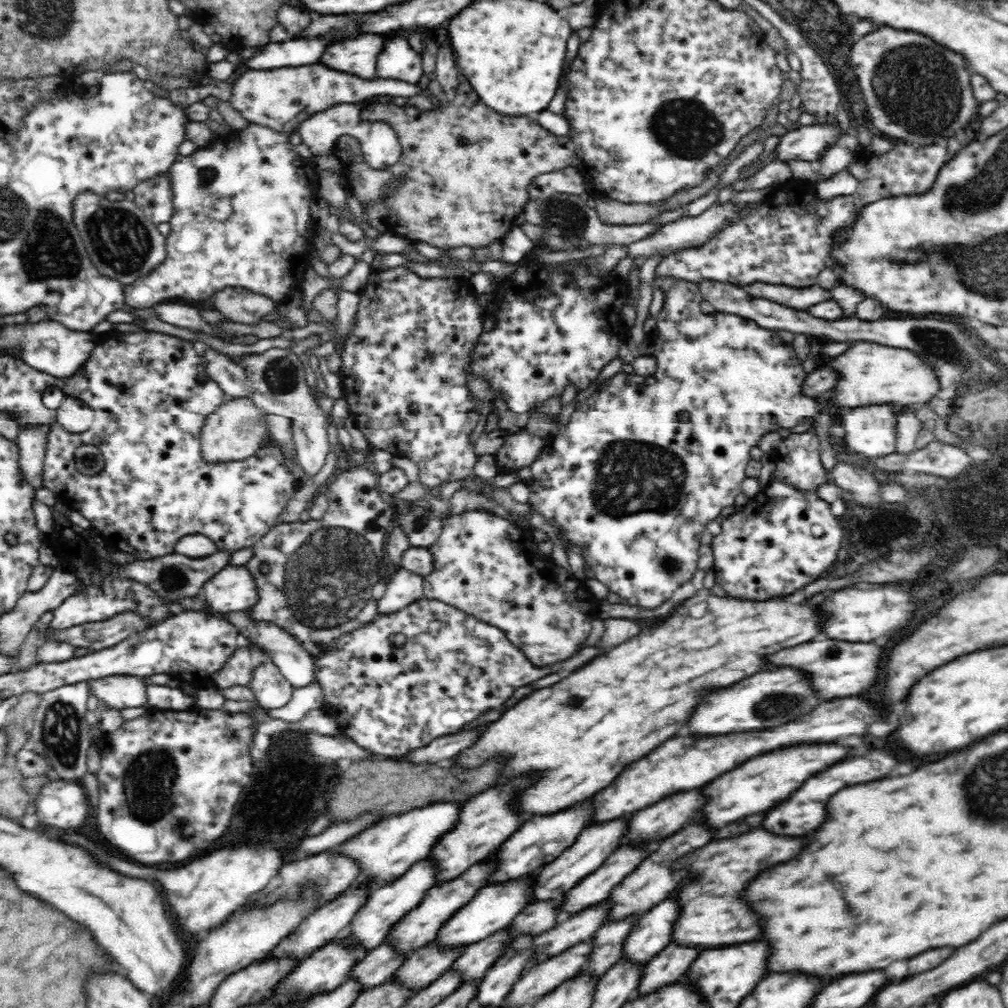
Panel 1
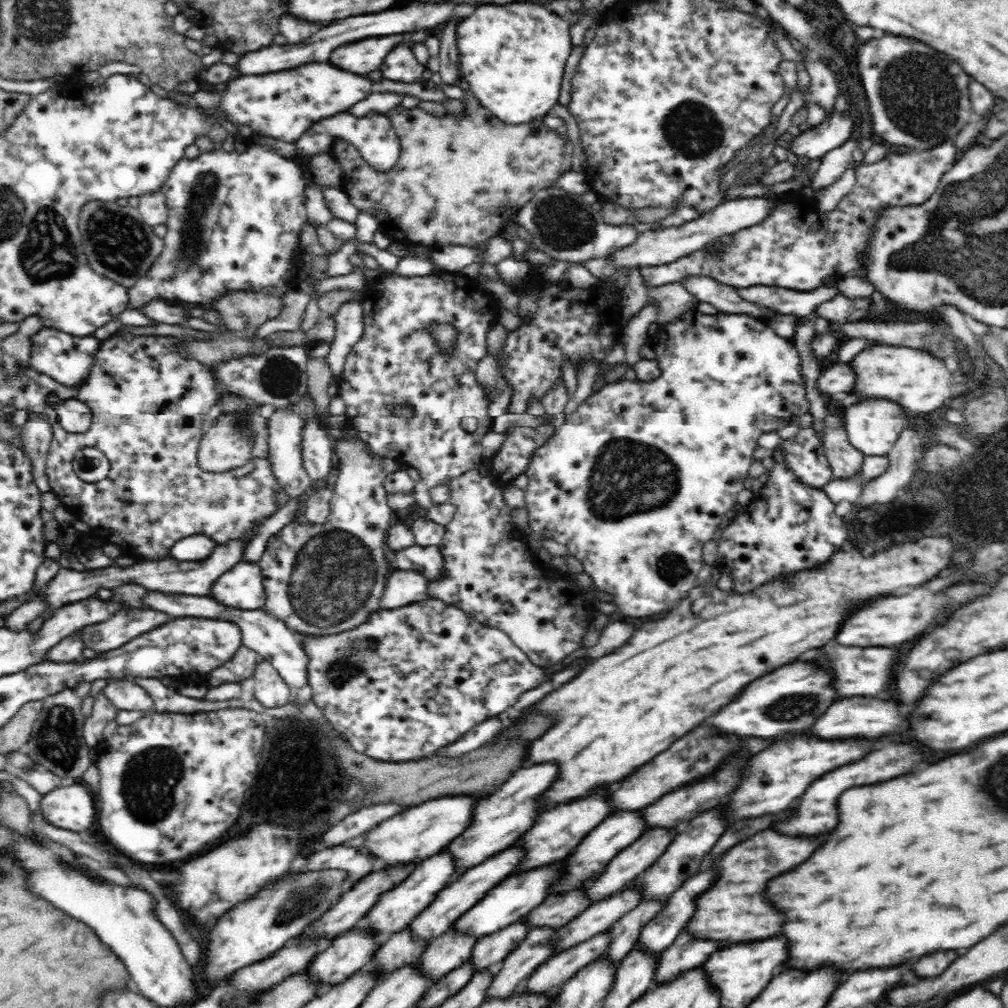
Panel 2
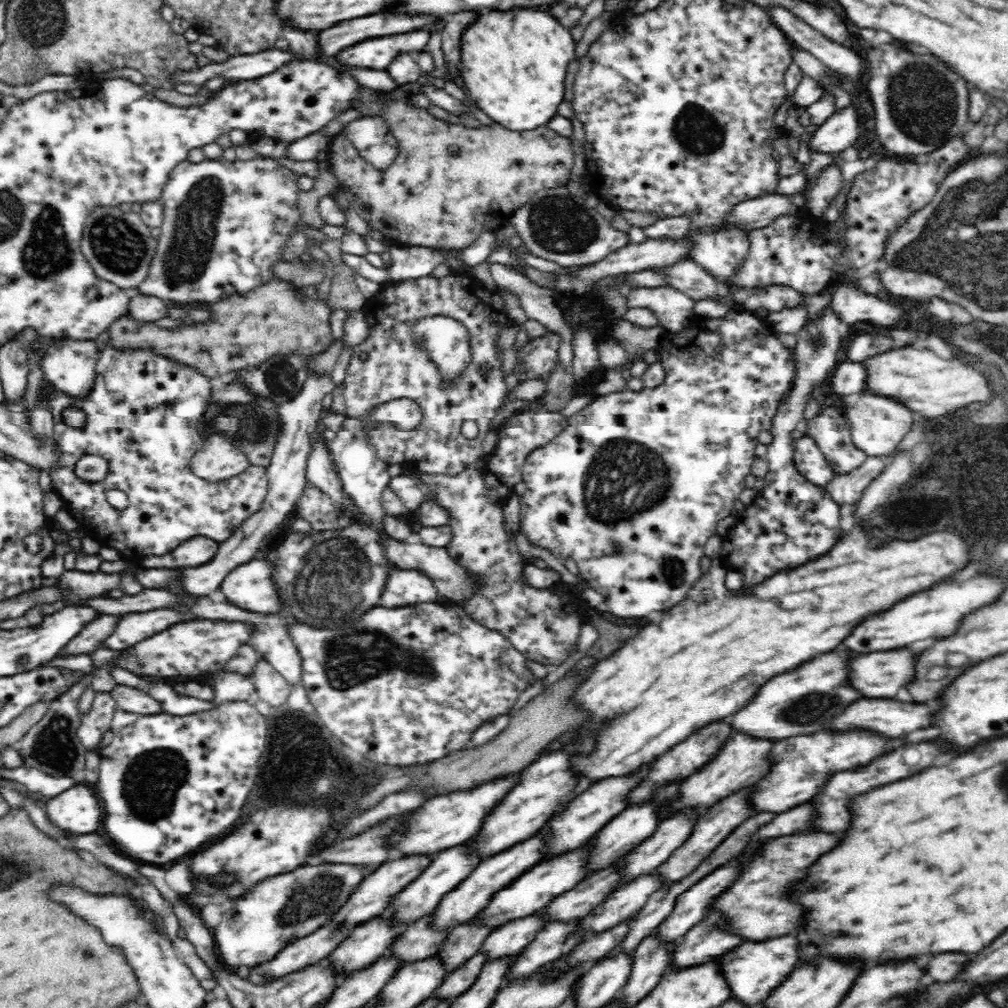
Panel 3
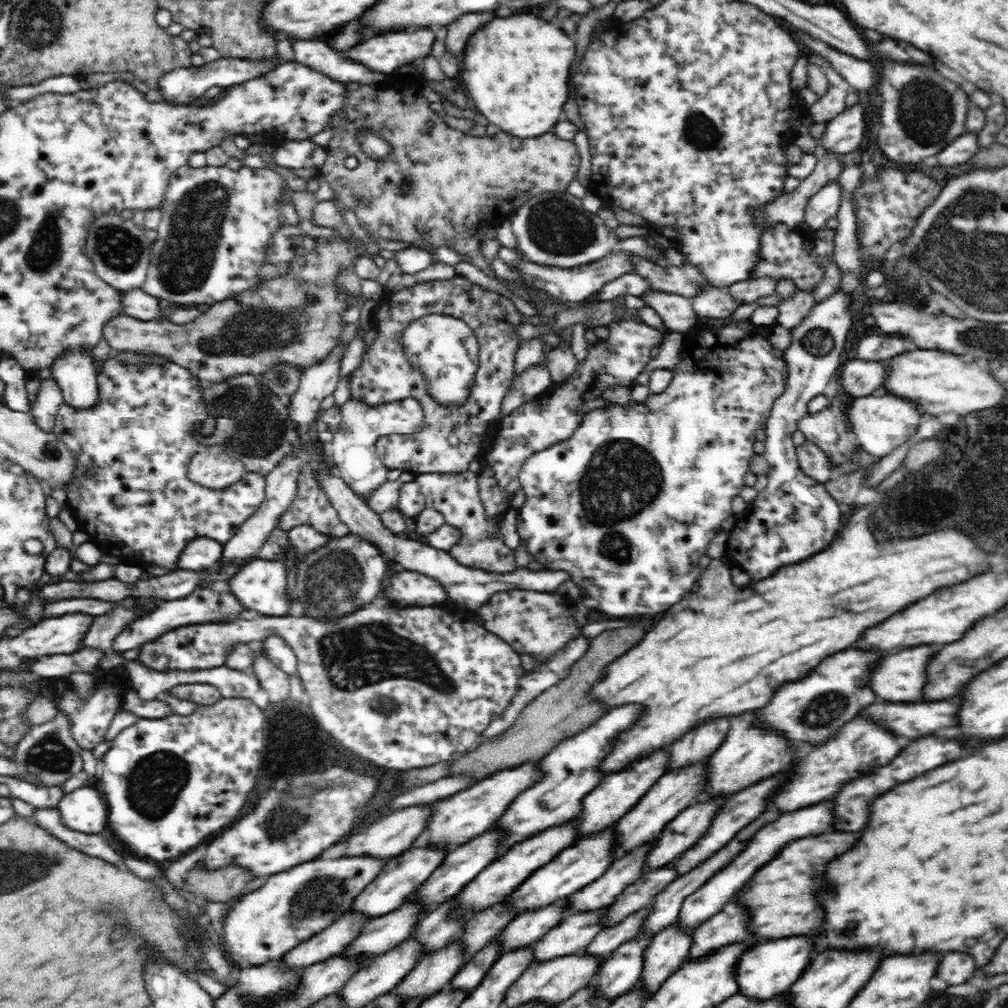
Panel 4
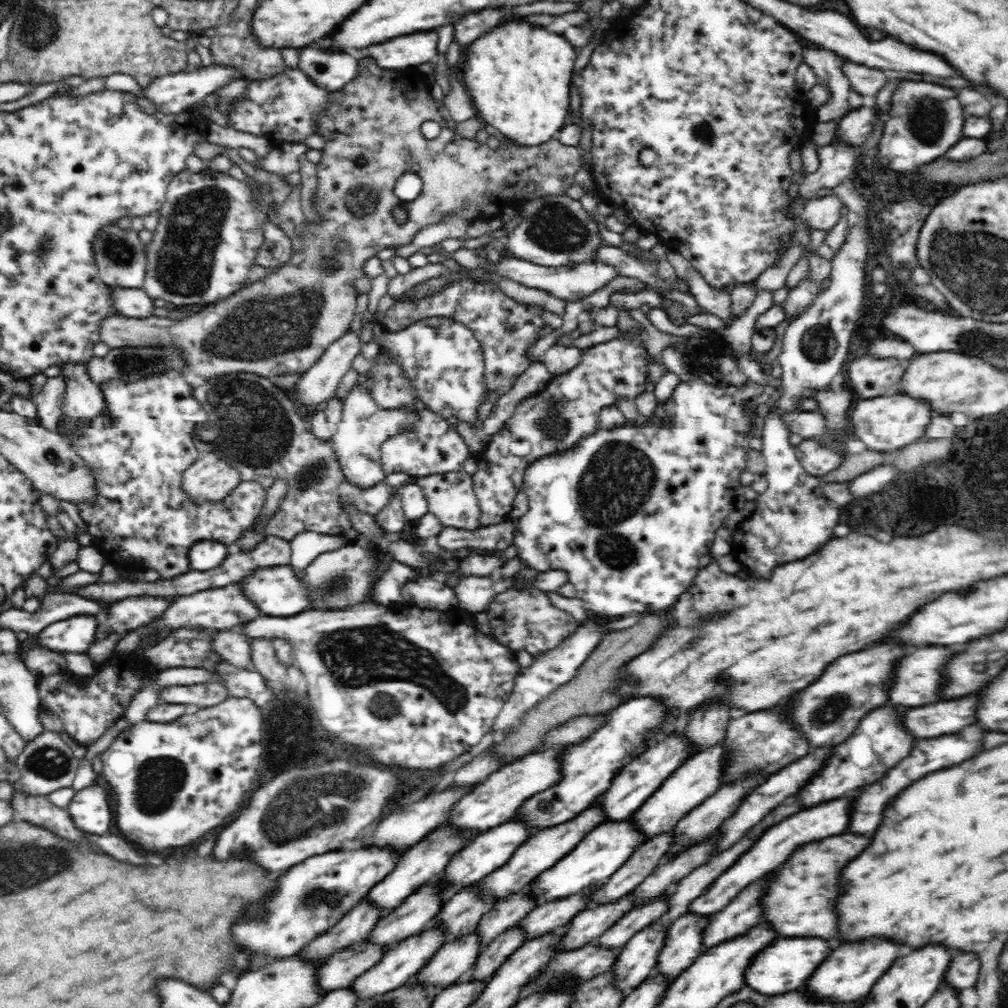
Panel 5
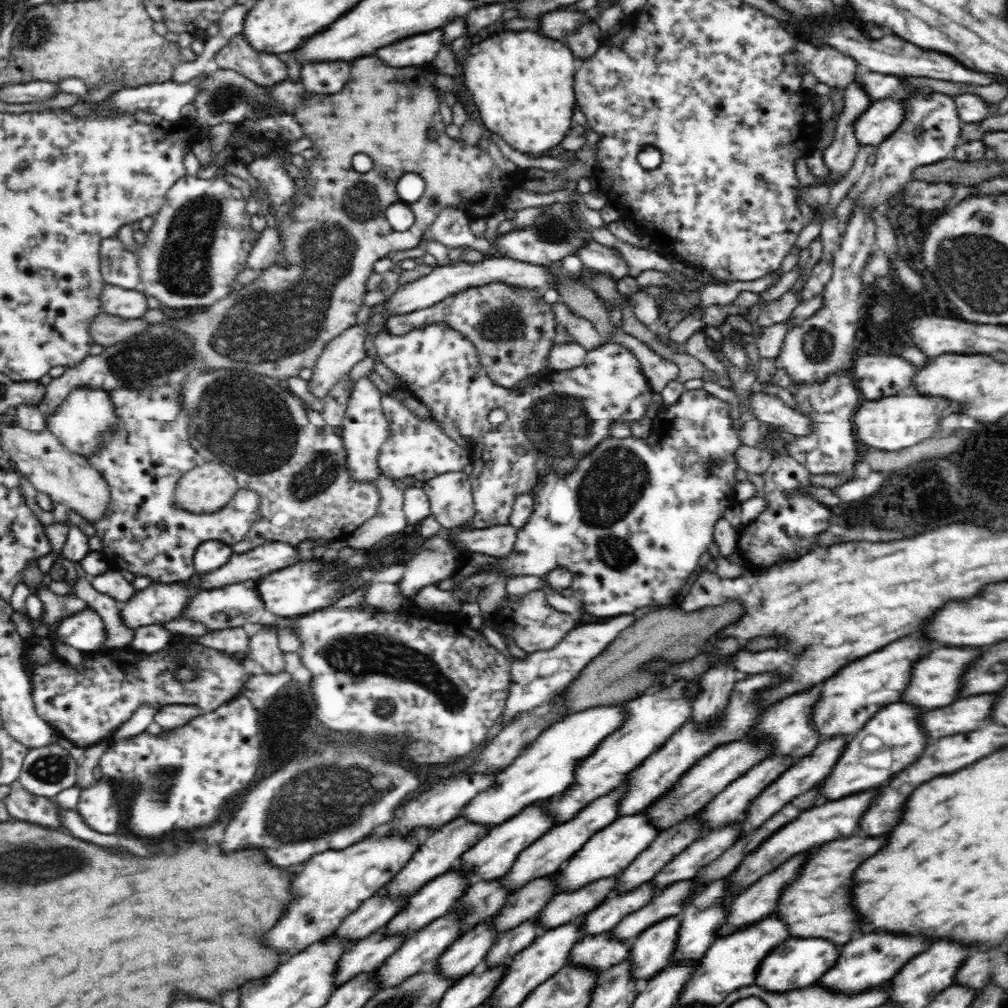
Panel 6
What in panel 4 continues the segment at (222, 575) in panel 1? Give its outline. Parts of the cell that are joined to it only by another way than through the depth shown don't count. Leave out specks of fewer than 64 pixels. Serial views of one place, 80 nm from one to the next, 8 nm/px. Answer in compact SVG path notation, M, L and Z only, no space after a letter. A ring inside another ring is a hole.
M254 559L246 566L241 567L229 579L229 590L250 613L267 615L268 617L283 617L289 614L294 604L299 604L299 602L292 603L288 595L286 578L290 575L289 564L283 560L264 561L264 559Z

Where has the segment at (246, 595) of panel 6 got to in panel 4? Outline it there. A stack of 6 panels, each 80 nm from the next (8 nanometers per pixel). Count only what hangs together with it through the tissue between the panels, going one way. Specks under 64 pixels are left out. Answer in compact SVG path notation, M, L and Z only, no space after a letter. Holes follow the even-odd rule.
M198 587L184 598L160 602L158 608L154 609L150 614L127 624L126 628L113 640L112 648L116 654L124 653L127 650L136 648L136 646L140 646L140 644L149 643L172 629L193 624L228 623L234 619L242 618L244 612L247 613L248 617L252 614L230 591L226 590L217 593L210 587Z

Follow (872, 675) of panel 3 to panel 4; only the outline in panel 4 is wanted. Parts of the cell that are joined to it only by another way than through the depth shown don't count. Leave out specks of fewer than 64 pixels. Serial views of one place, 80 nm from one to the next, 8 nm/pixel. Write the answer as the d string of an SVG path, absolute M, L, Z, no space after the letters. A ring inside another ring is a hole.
M918 646L910 652L886 656L872 672L872 690L888 702L924 702L924 698L920 698L920 690L924 690L924 666L928 666L932 654L936 654L932 648Z

